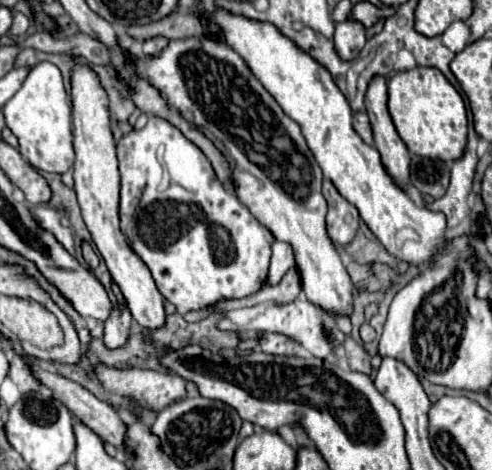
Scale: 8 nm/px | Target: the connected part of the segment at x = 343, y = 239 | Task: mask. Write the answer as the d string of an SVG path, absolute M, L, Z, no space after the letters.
M329 179L323 181L323 195L329 203L327 233L335 245L347 247L355 239L355 233L359 229L359 213L349 201L339 195Z

